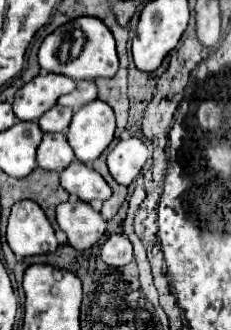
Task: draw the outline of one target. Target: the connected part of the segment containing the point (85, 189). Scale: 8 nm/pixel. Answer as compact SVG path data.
M73 161L63 173L61 173L61 185L69 195L75 195L77 199L89 203L93 199L109 199L111 189L105 183L105 179L89 165L83 165L81 161Z

